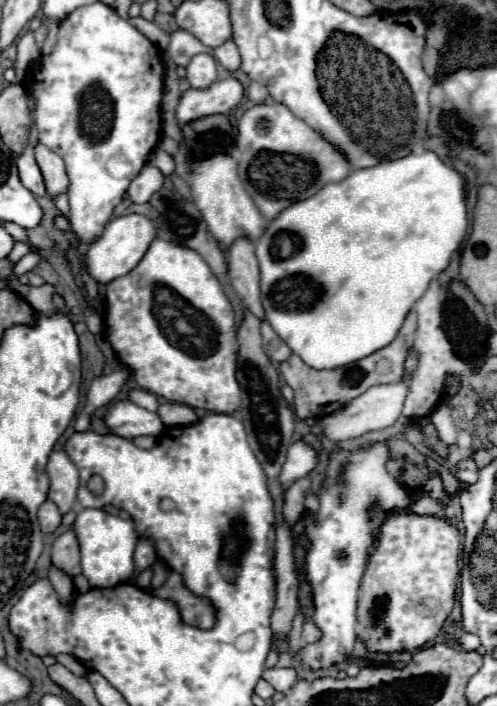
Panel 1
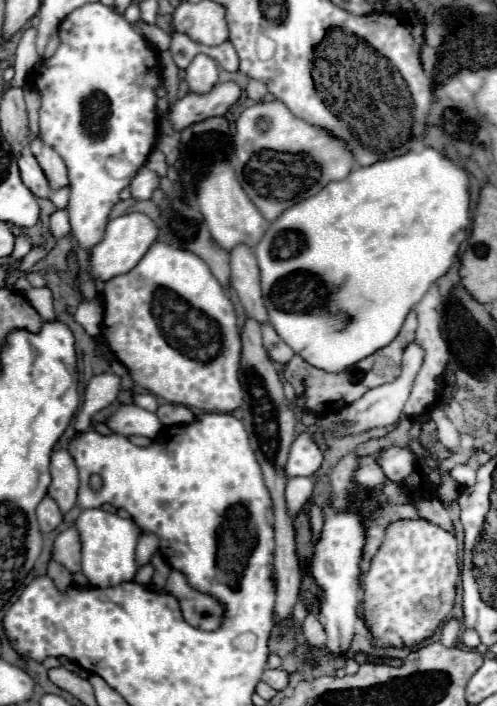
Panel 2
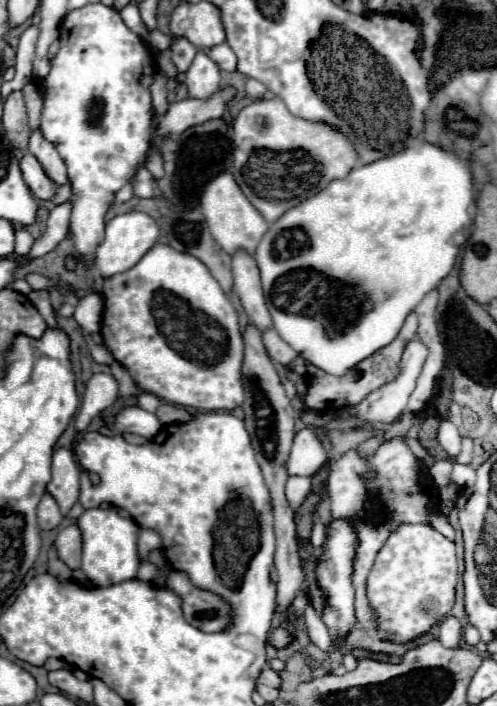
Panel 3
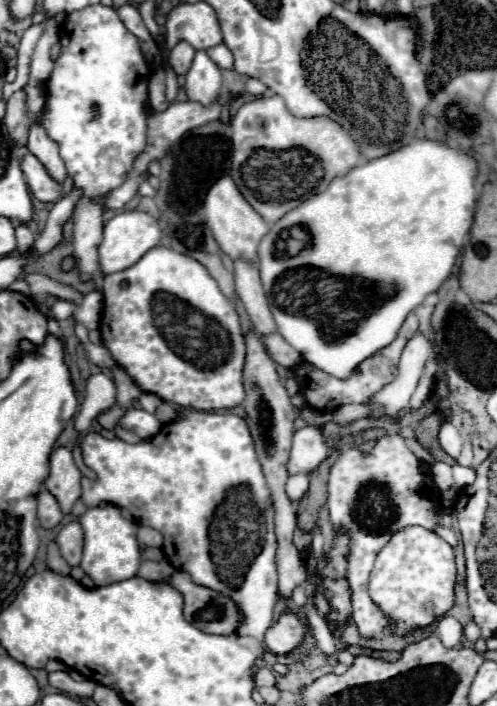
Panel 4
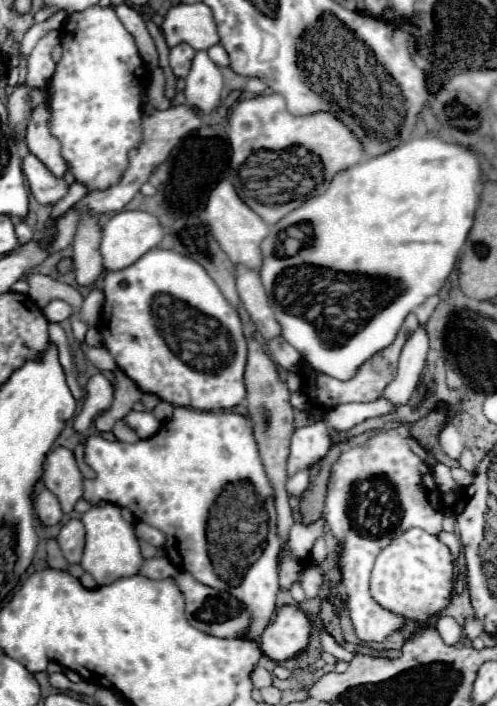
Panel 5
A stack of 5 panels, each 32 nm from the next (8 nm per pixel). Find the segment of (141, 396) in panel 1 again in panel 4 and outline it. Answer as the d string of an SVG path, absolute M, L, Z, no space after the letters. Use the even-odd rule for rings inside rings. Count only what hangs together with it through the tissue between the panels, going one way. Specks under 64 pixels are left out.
M144 392L144 394L138 398L138 404L140 404L146 412L154 412L160 402L162 402L162 400L160 400L156 394L148 394L148 392Z

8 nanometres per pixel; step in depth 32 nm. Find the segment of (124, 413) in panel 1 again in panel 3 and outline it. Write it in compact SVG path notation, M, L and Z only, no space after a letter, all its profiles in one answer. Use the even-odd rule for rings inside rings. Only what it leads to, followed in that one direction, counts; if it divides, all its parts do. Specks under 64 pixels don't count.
M126 406L126 408L122 408L116 414L114 424L112 424L112 430L116 434L132 432L132 434L144 436L148 440L152 440L156 436L156 432L160 432L160 428L162 428L162 424L156 418L156 414L146 412L146 410L138 408L138 406Z

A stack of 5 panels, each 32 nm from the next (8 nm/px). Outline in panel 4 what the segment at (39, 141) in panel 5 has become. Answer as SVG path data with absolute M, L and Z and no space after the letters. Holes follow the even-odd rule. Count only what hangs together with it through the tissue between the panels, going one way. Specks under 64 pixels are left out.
M34 124L30 128L28 150L44 164L44 168L54 180L60 180L60 184L66 180L66 166L58 154L58 144L46 136L42 124Z

